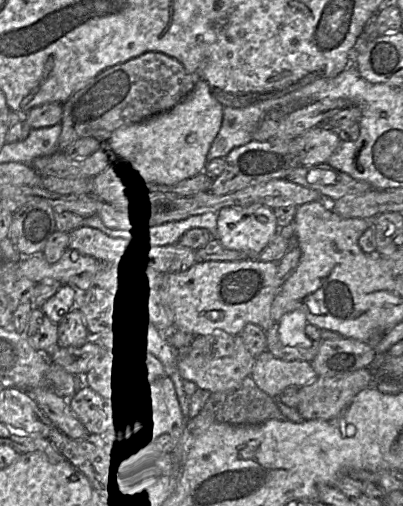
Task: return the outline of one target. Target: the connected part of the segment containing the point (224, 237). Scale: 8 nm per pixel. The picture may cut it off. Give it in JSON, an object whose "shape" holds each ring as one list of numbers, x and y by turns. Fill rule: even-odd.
{"shape":[[252,203,247,206,223,207,217,212,216,235,219,243,228,250,243,252,248,257,256,257,278,231,274,211,269,207]]}

